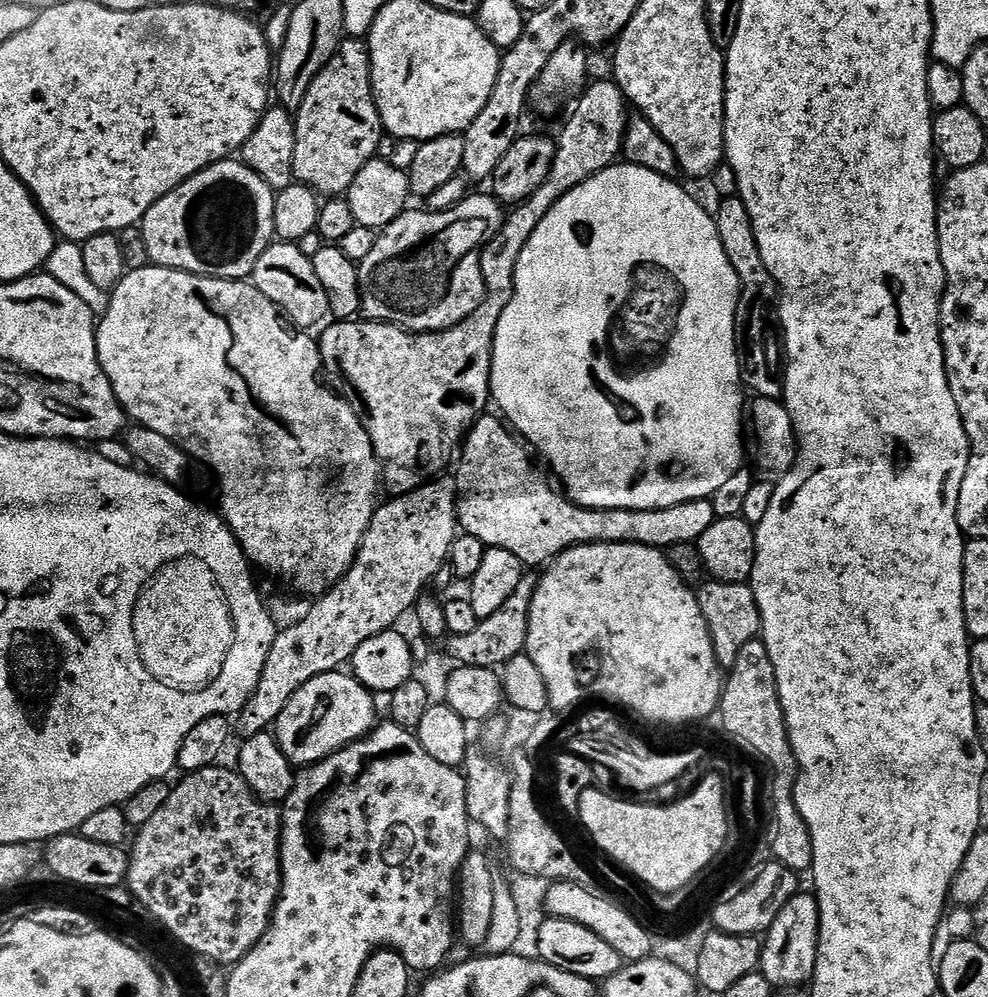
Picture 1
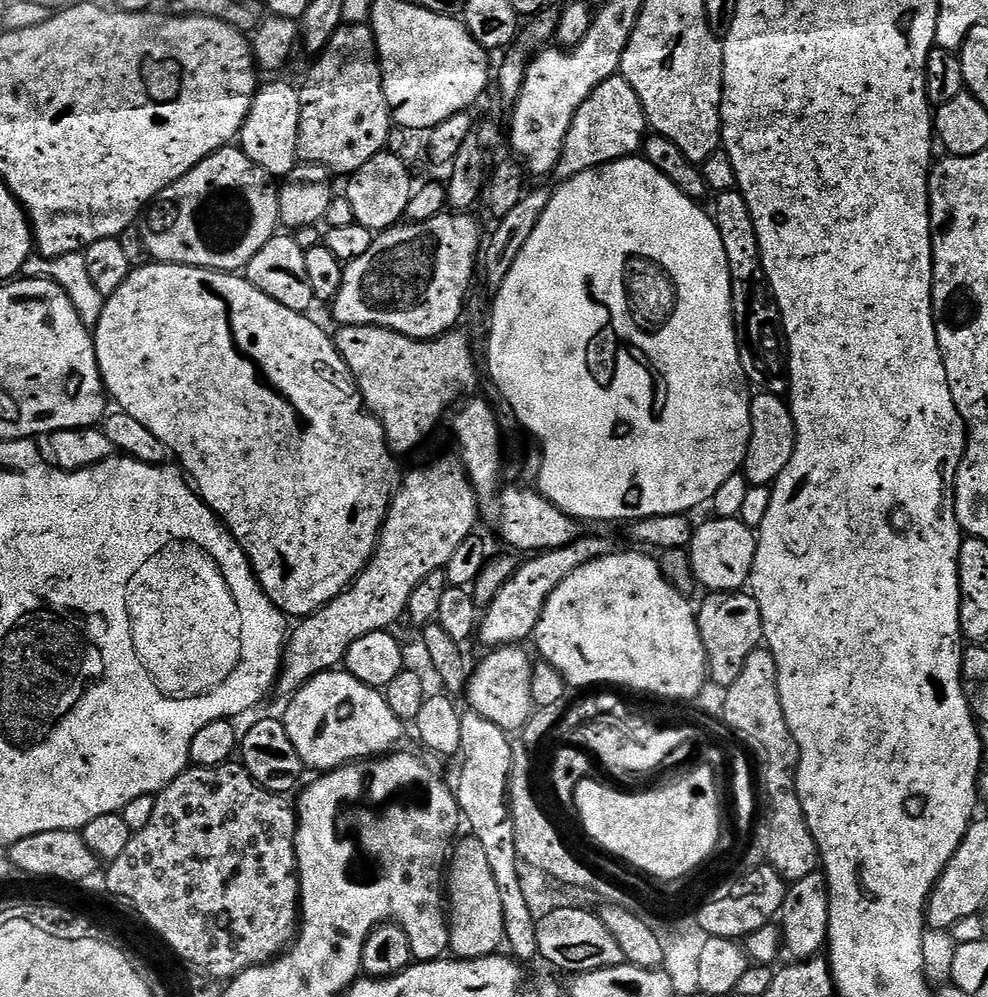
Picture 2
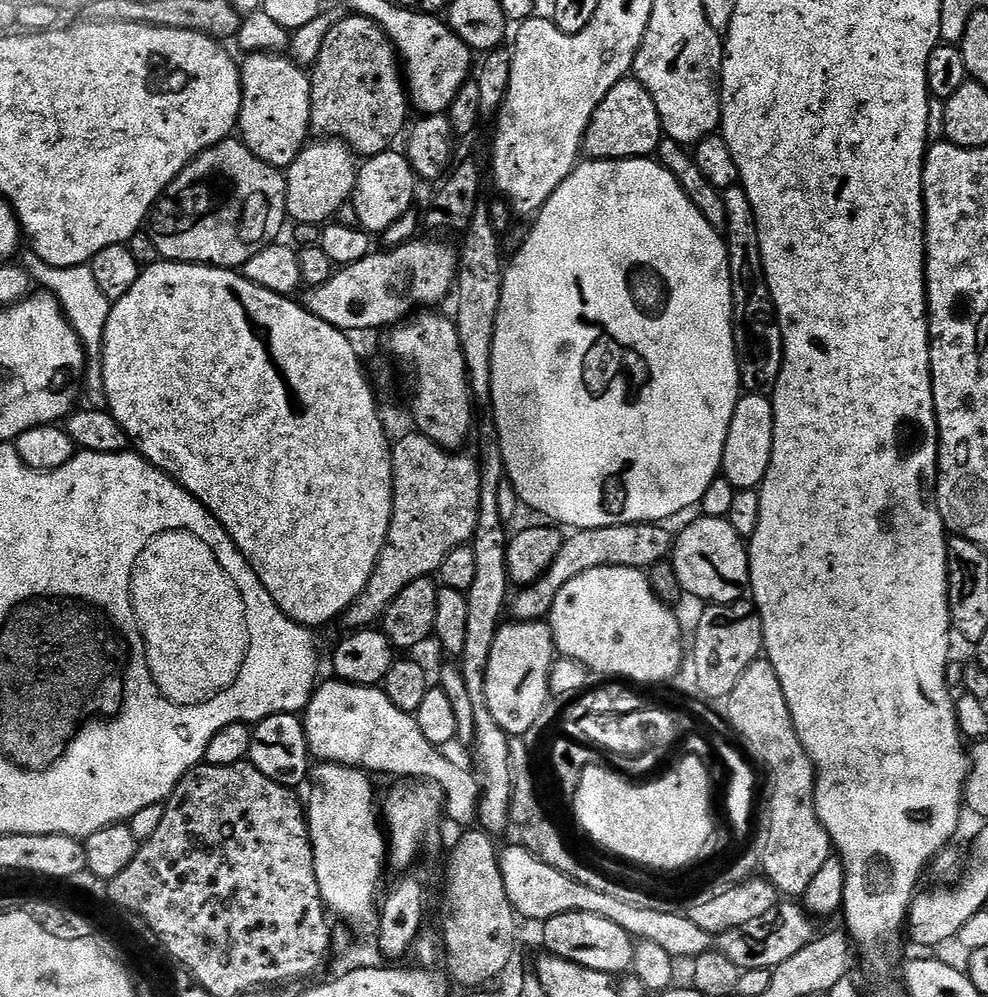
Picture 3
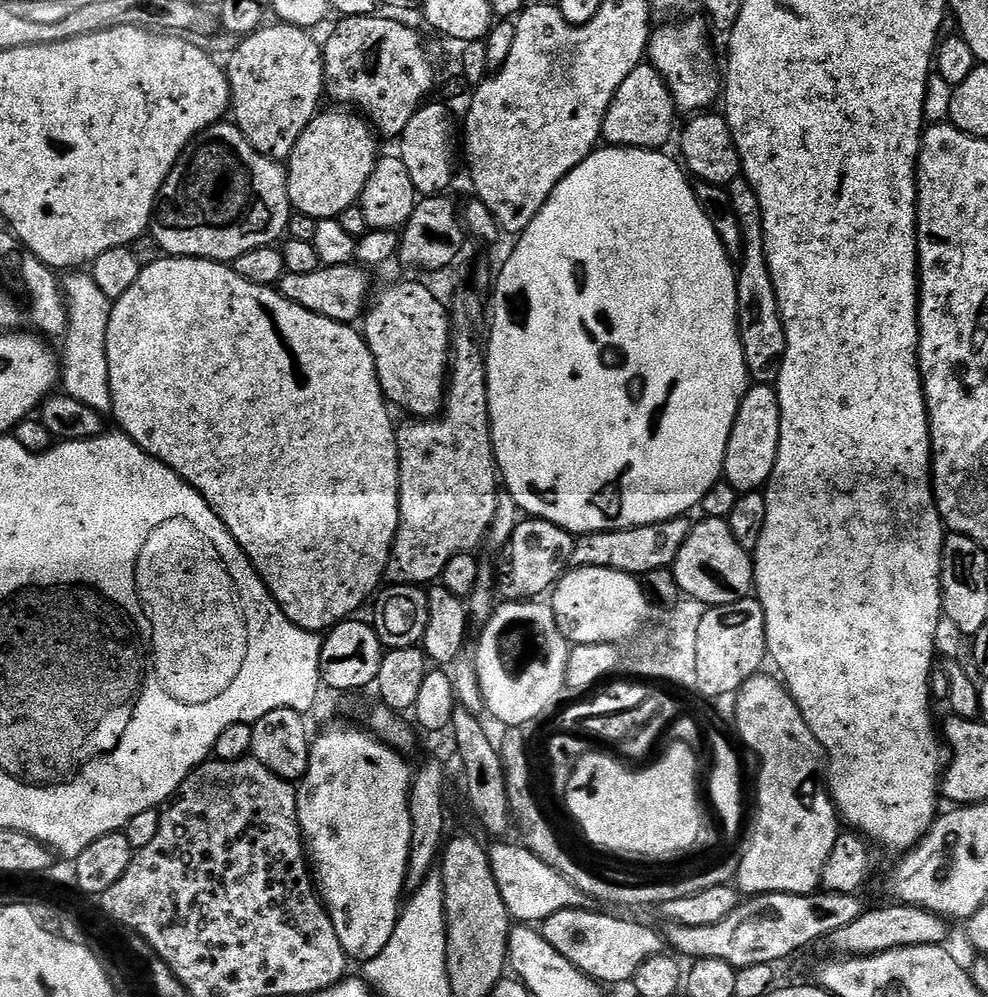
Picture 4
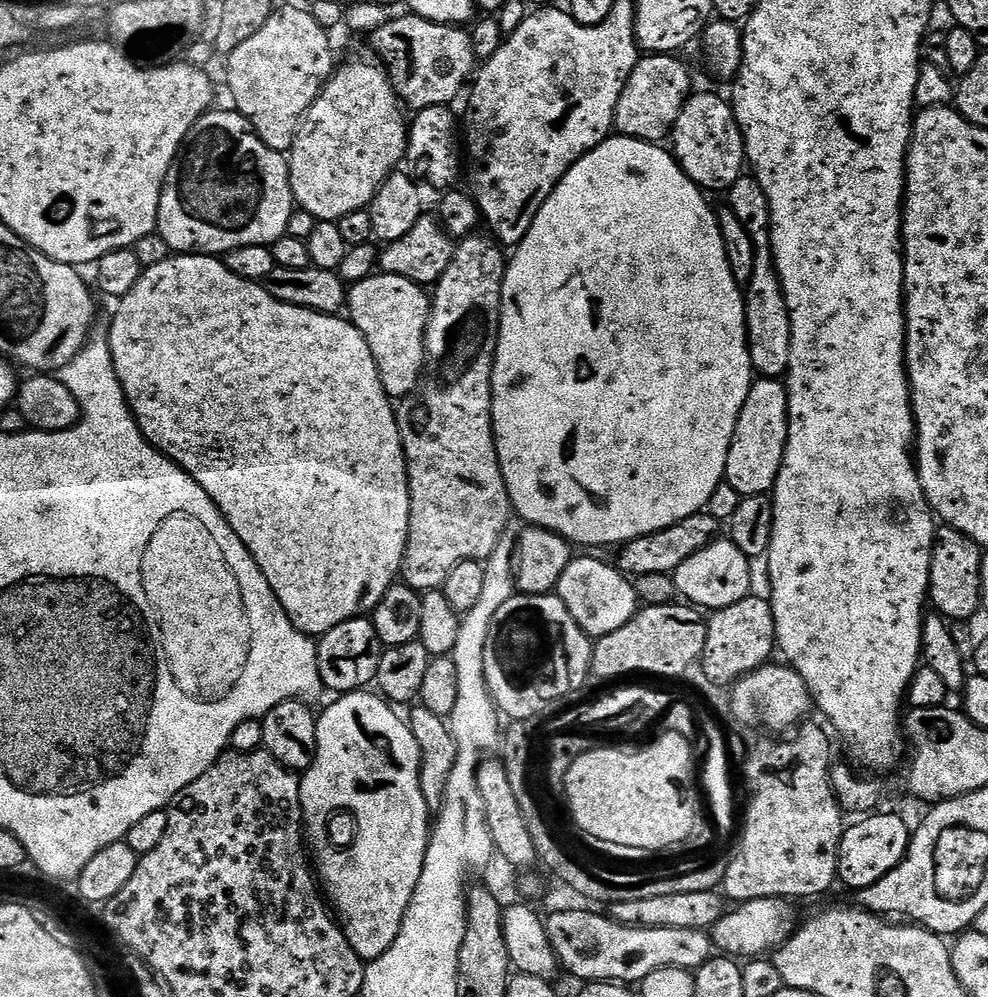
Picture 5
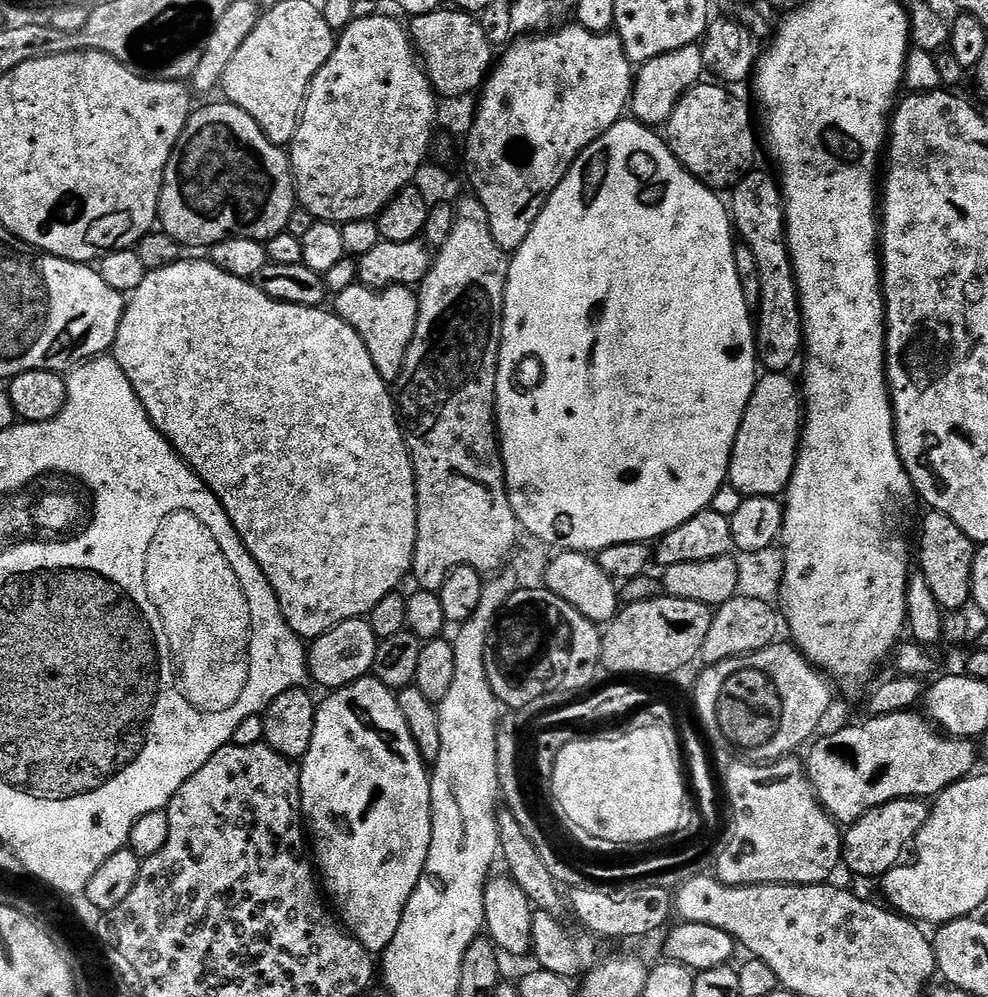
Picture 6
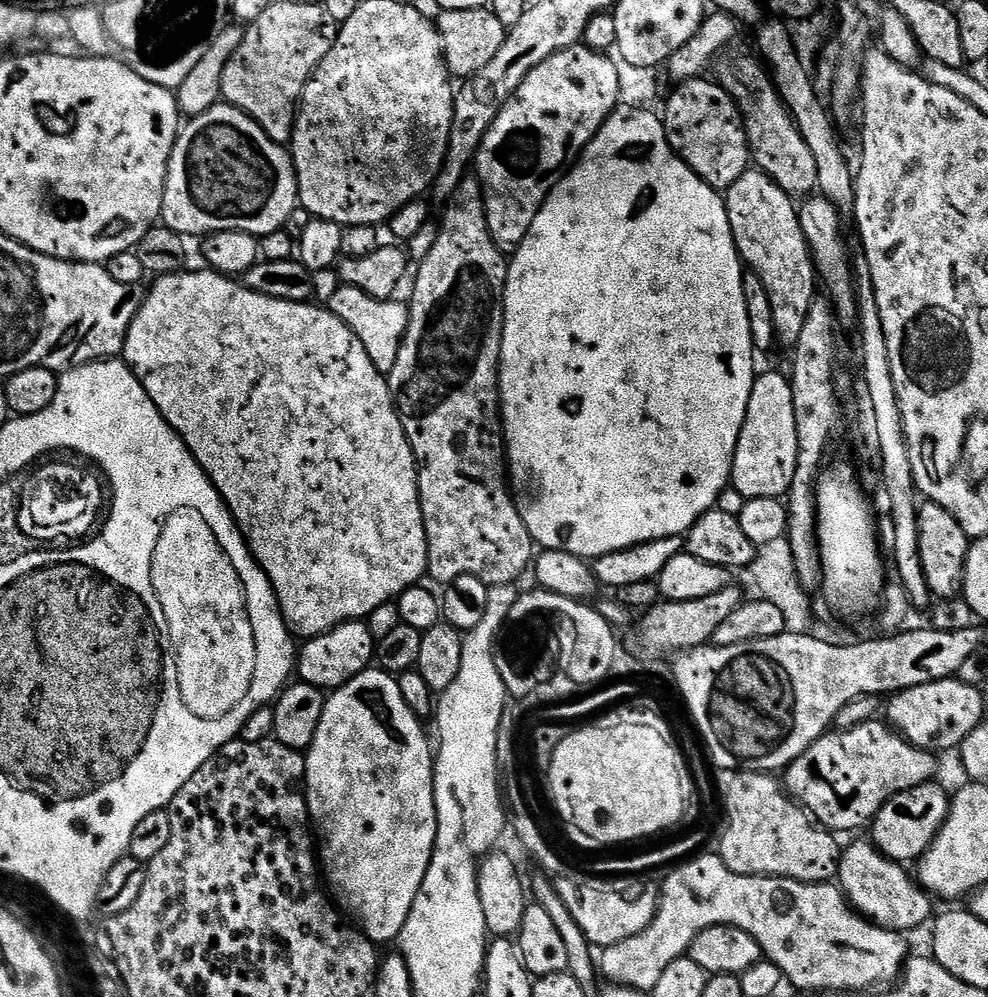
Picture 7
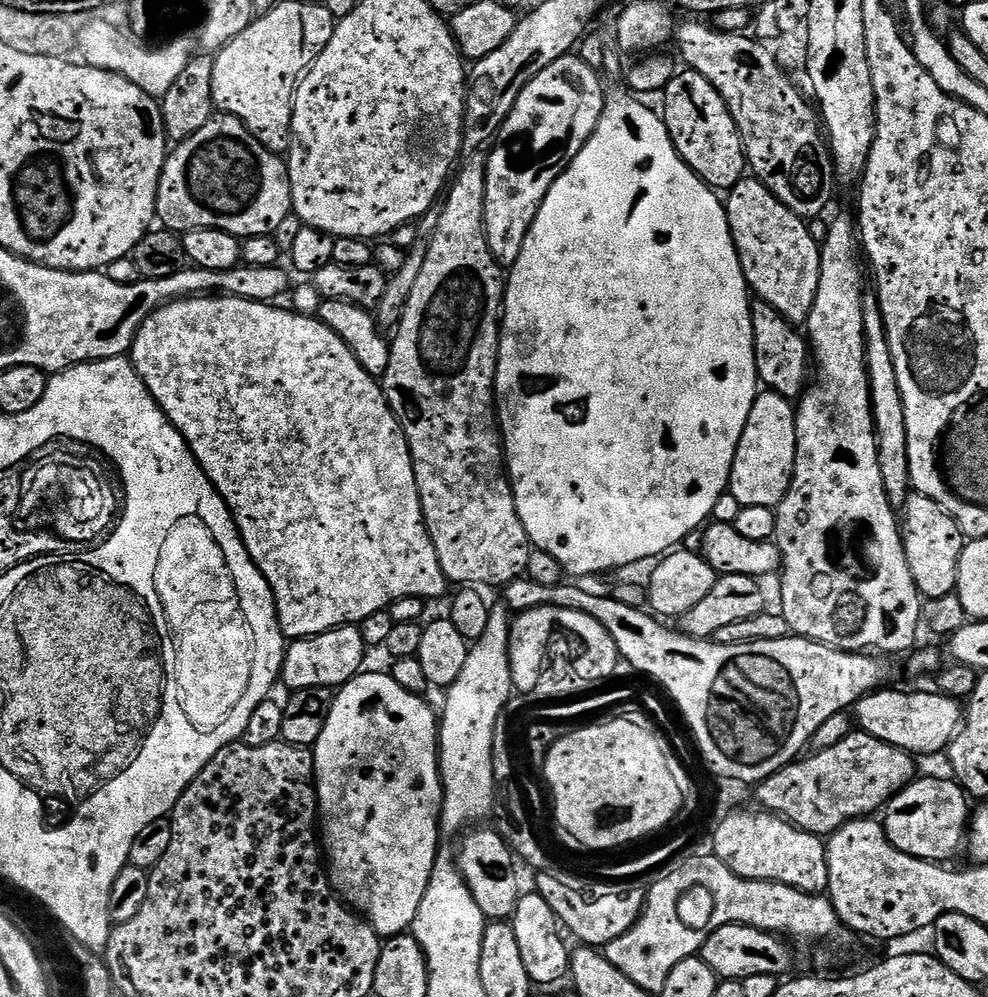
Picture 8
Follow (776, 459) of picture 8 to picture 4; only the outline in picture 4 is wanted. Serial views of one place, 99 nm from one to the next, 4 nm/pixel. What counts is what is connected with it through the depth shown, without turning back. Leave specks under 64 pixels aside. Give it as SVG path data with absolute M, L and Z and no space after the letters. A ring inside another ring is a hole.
M752 384L738 406L724 459L723 479L739 494L759 492L767 485L778 458L781 426L782 414L775 387L770 384Z

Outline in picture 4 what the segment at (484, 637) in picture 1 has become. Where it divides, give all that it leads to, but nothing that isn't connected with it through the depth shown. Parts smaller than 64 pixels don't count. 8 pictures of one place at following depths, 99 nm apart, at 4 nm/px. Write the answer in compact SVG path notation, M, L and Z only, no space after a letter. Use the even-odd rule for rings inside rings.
M677 518L637 528L592 532L588 536L580 536L575 541L571 563L578 568L618 570L642 578L646 574L650 574L650 570L671 568L676 563L678 550L682 550L692 526L691 519Z

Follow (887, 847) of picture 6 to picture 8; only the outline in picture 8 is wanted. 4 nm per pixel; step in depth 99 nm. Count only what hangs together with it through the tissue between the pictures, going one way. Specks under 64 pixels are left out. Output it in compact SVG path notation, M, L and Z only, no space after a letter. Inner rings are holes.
M915 777L888 802L884 812L887 816L882 823L896 849L932 863L951 861L948 859L963 849L970 823L970 800L959 781L946 778Z

